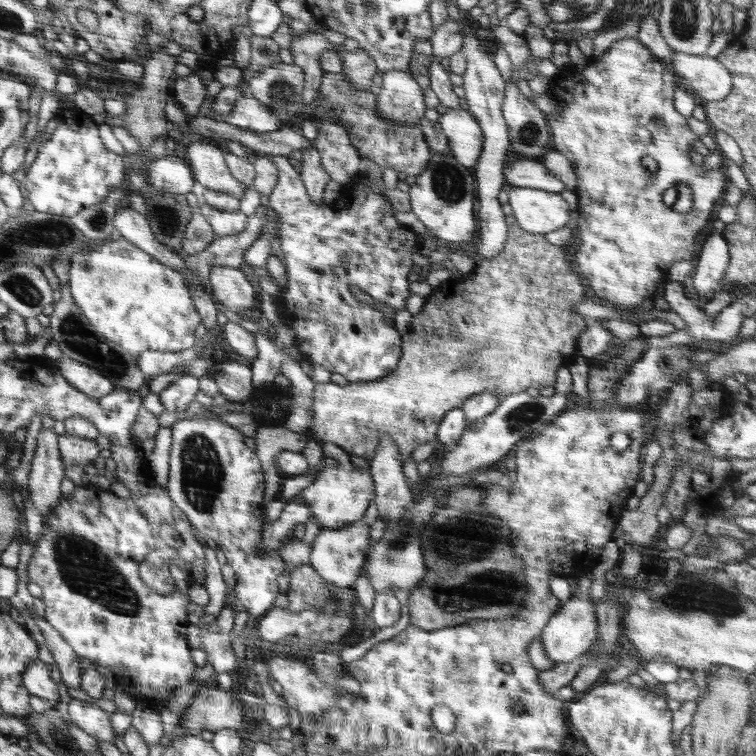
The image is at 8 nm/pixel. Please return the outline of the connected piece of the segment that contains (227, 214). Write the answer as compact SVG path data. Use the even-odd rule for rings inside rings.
M205 203L199 206L198 211L203 214L217 237L242 233L242 230L246 229L248 218L239 208L235 211L220 210L211 204Z

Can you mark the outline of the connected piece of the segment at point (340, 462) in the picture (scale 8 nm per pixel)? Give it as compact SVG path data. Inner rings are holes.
M324 442L322 448L324 458L335 458L337 464L317 471L314 482L303 489L302 498L308 504L312 518L322 530L346 527L348 524L354 524L361 520L371 500L375 500L376 493L374 493L372 473L368 469L360 470L360 467L354 466L350 461L350 456L340 450L338 445Z

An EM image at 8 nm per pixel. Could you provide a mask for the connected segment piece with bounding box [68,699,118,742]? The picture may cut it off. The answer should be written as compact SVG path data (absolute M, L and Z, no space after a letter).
M70 699L68 714L72 723L100 741L114 742L114 738L118 736L112 730L112 724L109 721L110 714L97 704Z

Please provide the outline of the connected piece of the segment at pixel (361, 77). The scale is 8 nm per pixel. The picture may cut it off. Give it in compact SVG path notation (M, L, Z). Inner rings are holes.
M334 51L343 59L343 76L354 86L366 90L373 88L372 78L377 75L377 63L364 51Z

